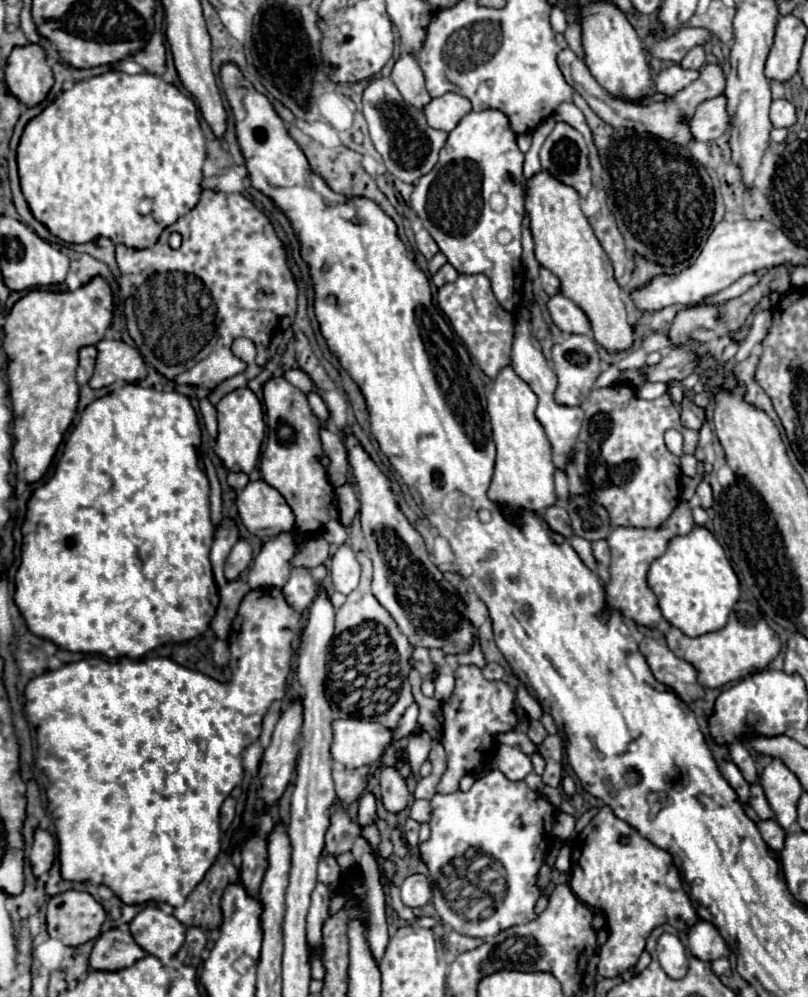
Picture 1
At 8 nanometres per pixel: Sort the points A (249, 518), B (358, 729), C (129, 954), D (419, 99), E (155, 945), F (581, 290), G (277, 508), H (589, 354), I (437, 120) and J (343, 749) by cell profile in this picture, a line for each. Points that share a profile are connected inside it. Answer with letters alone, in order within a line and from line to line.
A G
B J
C
D
E
F
H
I

